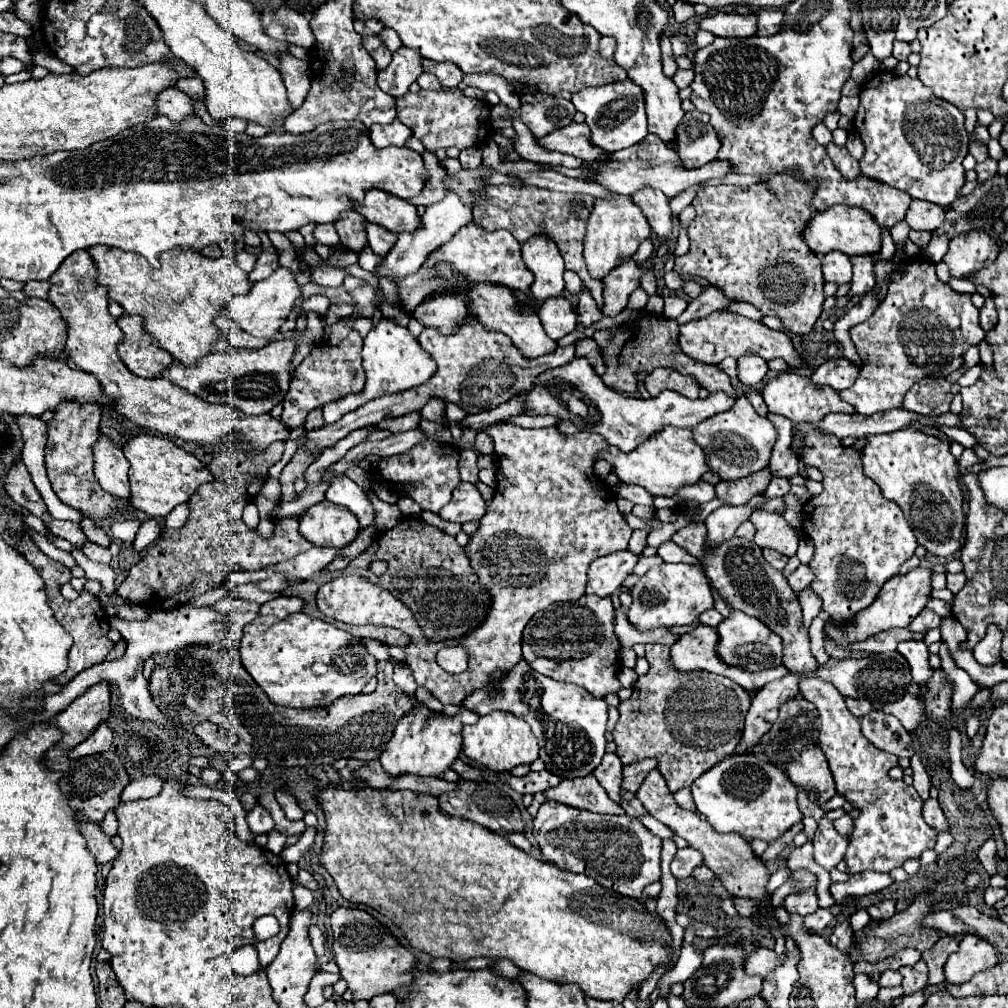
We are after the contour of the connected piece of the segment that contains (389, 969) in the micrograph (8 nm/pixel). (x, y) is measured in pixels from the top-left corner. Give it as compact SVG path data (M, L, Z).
M343 909L331 913L331 933L333 933L333 959L339 965L341 979L347 981L347 989L353 993L353 1001L373 999L375 995L389 993L401 985L411 983L411 969L415 957L401 947L385 927L377 923L363 909Z

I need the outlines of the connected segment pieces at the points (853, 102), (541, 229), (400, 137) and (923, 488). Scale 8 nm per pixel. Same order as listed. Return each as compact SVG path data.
M853 95L853 97L841 97L841 101L839 101L839 113L845 115L845 117L849 117L849 119L853 119L857 107L859 107L859 97L857 95Z
M487 185L485 199L479 199L473 207L473 221L485 231L505 229L519 243L525 243L529 237L547 233L557 245L565 259L565 269L575 271L589 293L601 305L601 283L591 279L583 261L583 237L587 229L587 217L591 213L595 197L591 195L567 195L567 193L541 193L537 187L511 187L511 185Z
M395 119L391 125L371 125L369 137L371 137L371 143L379 149L385 149L389 145L403 147L405 141L411 137L411 129L405 127L399 119Z
M895 431L887 435L871 435L867 437L867 447L863 449L863 469L865 475L871 477L879 487L887 501L895 501L909 525L913 527L913 533L917 537L917 543L923 545L929 553L937 557L951 557L961 549L961 537L965 531L965 495L963 489L959 489L959 463L949 451L949 443L939 441L937 437L925 435L921 431Z

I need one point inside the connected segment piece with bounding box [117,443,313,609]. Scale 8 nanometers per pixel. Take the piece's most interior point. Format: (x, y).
(182, 563)

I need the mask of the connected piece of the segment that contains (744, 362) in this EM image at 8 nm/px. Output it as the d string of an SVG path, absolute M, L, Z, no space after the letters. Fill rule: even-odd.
M743 355L737 359L737 379L743 385L755 387L757 383L763 381L767 371L769 371L767 361L761 359L759 355Z

